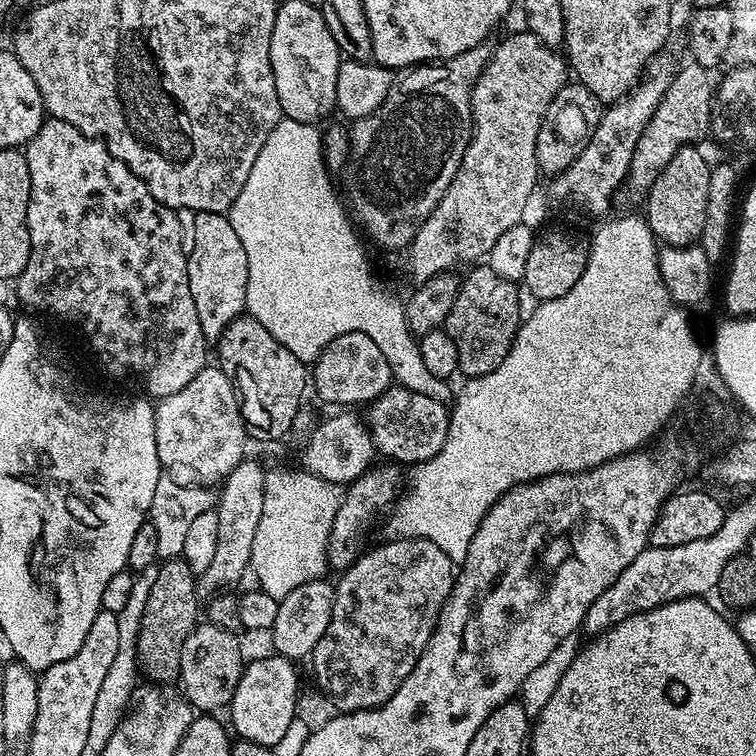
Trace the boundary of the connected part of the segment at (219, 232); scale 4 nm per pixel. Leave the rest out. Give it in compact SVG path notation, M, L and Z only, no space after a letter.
M198 212L191 219L192 232L190 228L190 247L187 249L190 294L194 294L194 310L198 310L204 339L216 342L234 318L245 315L248 306L246 250L242 250L242 242L238 234L234 234L234 226L225 213Z

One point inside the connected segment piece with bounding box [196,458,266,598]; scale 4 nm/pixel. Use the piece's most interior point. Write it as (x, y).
(239, 506)

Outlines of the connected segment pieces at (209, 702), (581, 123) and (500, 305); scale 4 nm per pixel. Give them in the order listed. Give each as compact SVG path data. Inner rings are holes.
M207 622L197 623L196 627L186 638L182 646L182 658L180 659L180 671L178 684L182 689L182 695L193 709L200 714L216 714L219 708L227 709L234 698L234 690L238 690L238 678L242 678L246 655L240 649L241 637L230 630L222 630L222 626L214 626Z
M579 82L565 83L564 88L554 94L554 102L550 102L542 126L538 130L536 147L536 161L545 177L551 178L566 171L574 162L574 158L578 158L578 154L590 142L601 115L602 101L590 94L590 90L586 90L586 86Z
M490 267L475 268L468 277L465 275L461 279L446 321L446 330L450 338L454 338L458 350L458 372L464 378L490 374L490 370L498 367L502 358L506 358L522 323L521 289L513 281L502 278L502 274L494 274Z

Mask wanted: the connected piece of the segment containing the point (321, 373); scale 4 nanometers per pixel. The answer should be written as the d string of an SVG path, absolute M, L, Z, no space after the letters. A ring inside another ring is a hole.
M351 332L334 338L322 350L322 354L311 365L310 384L328 404L336 406L367 406L376 400L386 389L393 387L394 381L390 362L386 362L382 350L367 334Z

